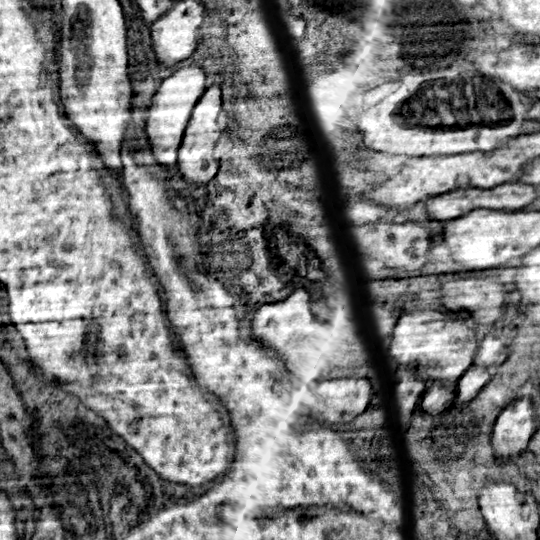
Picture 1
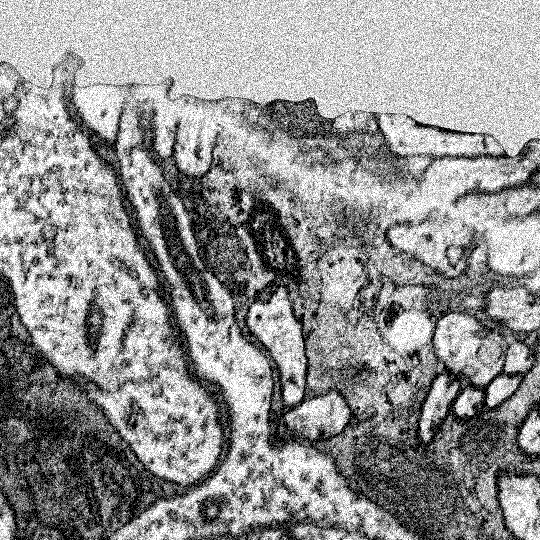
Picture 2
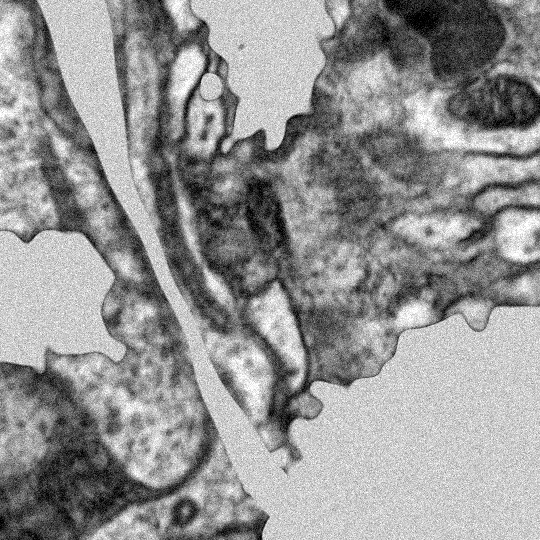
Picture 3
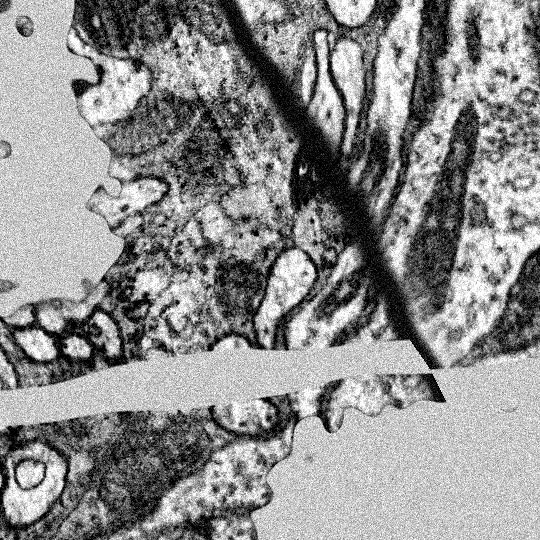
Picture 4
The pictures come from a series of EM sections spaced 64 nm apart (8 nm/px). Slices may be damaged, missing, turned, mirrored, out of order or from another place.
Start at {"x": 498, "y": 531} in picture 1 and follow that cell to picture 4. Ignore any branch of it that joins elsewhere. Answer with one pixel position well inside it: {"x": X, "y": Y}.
{"x": 20, "y": 507}

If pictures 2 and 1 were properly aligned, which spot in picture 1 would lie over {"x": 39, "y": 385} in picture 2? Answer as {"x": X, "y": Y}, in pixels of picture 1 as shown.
{"x": 36, "y": 391}

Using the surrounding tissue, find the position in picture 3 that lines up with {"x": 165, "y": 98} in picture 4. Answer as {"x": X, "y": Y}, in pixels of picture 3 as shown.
{"x": 396, "y": 132}

